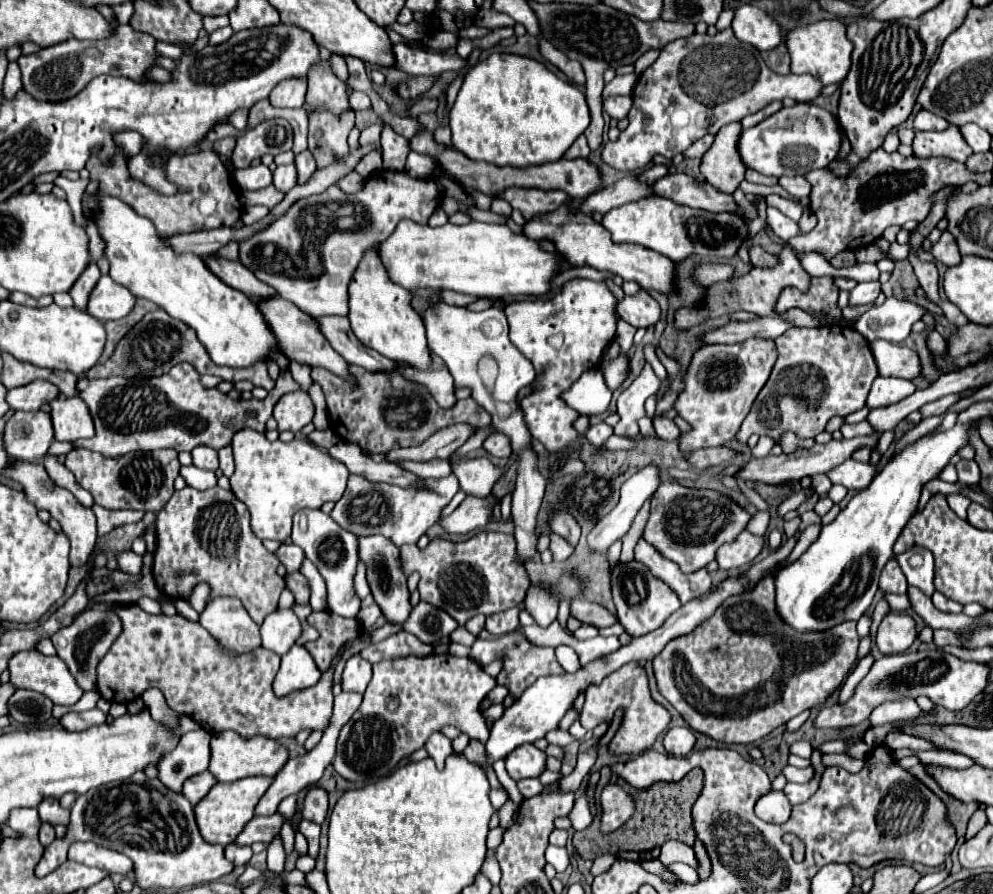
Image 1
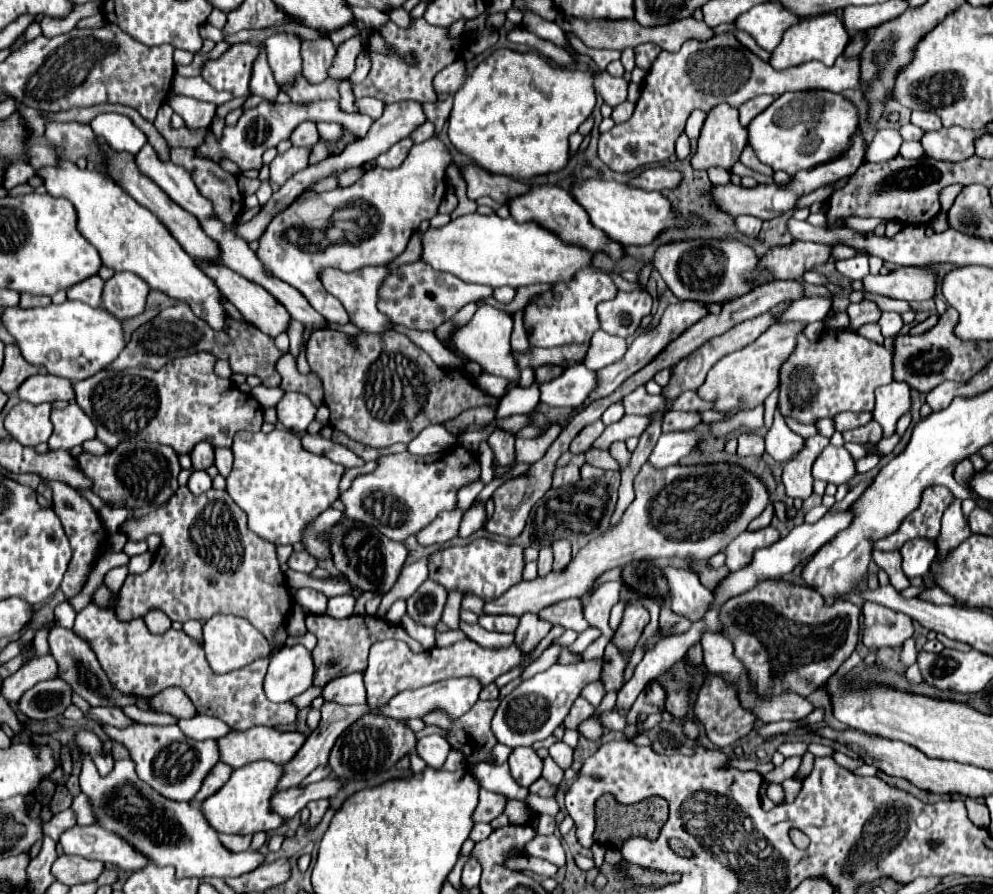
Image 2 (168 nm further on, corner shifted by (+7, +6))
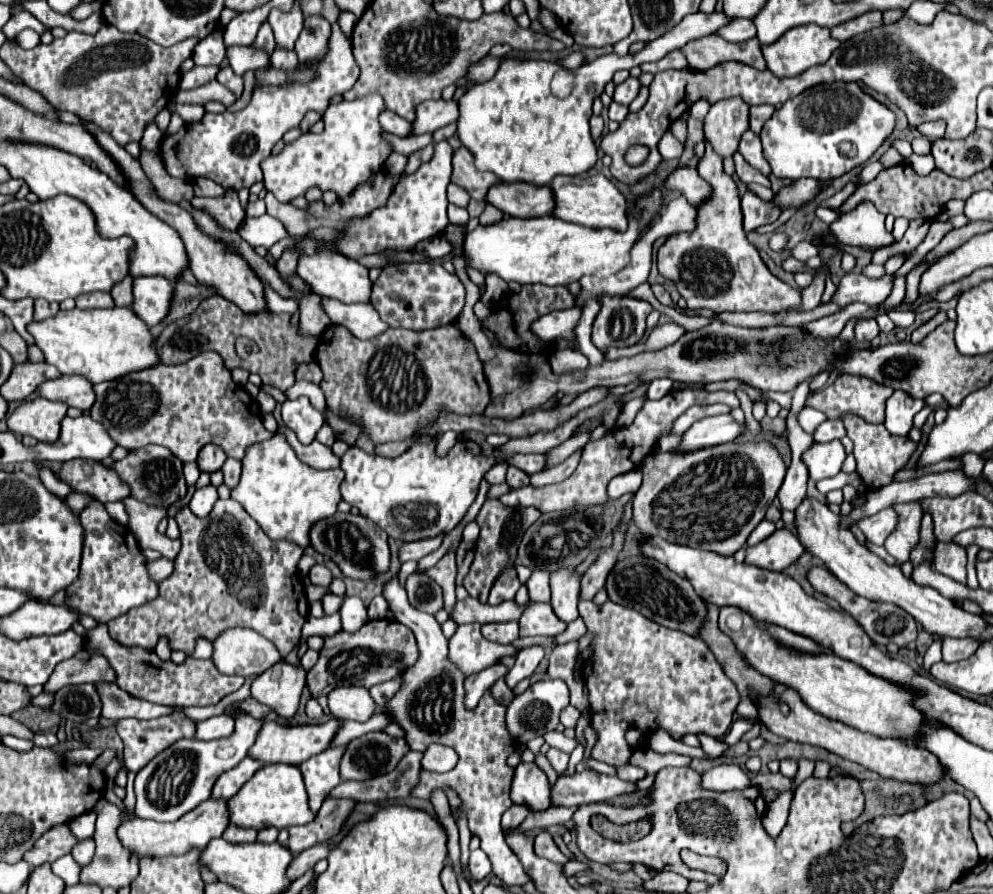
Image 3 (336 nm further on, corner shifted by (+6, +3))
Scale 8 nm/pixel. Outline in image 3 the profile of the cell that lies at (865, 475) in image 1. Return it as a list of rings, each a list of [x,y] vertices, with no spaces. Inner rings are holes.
[[[838,439],[830,443],[814,443],[804,453],[810,479],[814,481],[820,481],[824,477],[834,477],[836,473],[840,473],[844,459],[846,459],[846,451]]]

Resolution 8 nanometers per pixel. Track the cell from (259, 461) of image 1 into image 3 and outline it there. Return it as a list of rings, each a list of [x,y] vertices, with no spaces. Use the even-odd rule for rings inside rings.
[[[274,433],[272,439],[262,441],[262,443],[254,443],[246,449],[246,455],[242,459],[242,477],[238,481],[238,485],[232,489],[232,499],[238,501],[246,513],[260,525],[260,529],[274,541],[290,541],[296,543],[298,547],[306,549],[308,547],[308,531],[310,525],[330,517],[336,513],[336,505],[340,503],[340,483],[344,479],[344,471],[342,469],[326,469],[326,471],[318,471],[308,467],[306,463],[302,463],[294,449],[288,445],[286,437],[280,433]]]

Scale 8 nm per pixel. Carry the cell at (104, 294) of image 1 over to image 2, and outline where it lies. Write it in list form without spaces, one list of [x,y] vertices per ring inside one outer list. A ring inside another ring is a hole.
[[[117,272],[111,280],[105,282],[103,308],[107,308],[119,320],[135,318],[143,314],[149,286],[145,280],[129,272]]]

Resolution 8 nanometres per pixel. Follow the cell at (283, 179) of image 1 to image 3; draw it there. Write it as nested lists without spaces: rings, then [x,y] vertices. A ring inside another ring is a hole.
[[[378,95],[330,105],[324,113],[326,127],[320,135],[300,135],[294,143],[286,145],[280,155],[270,155],[262,163],[266,189],[282,203],[304,195],[312,185],[318,185],[322,191],[334,189],[338,197],[350,195],[362,181],[370,181],[372,175],[384,167],[384,161],[392,151],[390,145],[380,139],[382,129],[378,125],[378,113],[382,109],[384,101]]]

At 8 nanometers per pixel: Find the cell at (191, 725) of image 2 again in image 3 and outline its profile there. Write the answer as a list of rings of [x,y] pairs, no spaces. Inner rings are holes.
[[[218,715],[210,717],[206,721],[196,723],[196,739],[210,741],[210,739],[222,739],[234,733],[234,717],[232,715]]]

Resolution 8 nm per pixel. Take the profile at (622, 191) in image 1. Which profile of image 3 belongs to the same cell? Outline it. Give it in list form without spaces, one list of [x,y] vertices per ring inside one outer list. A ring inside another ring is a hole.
[[[694,167],[674,169],[662,187],[668,191],[680,191],[680,195],[684,195],[690,205],[700,205],[710,195],[710,185],[698,175]]]

